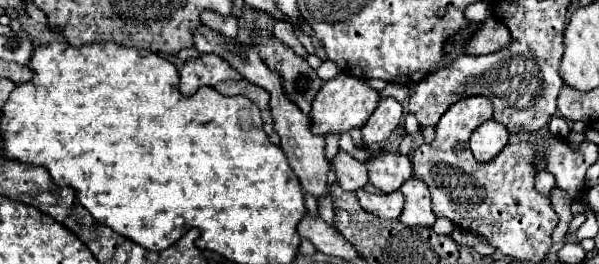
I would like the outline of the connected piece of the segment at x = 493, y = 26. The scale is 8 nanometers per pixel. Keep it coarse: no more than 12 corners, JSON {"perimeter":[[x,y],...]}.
{"perimeter":[[495,17],[483,21],[465,49],[489,55],[511,43],[509,29]]}

